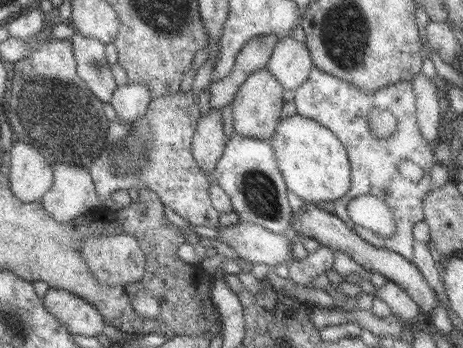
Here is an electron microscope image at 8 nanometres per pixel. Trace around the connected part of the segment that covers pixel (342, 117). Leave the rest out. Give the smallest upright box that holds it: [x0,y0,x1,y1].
[293,68,436,262]

